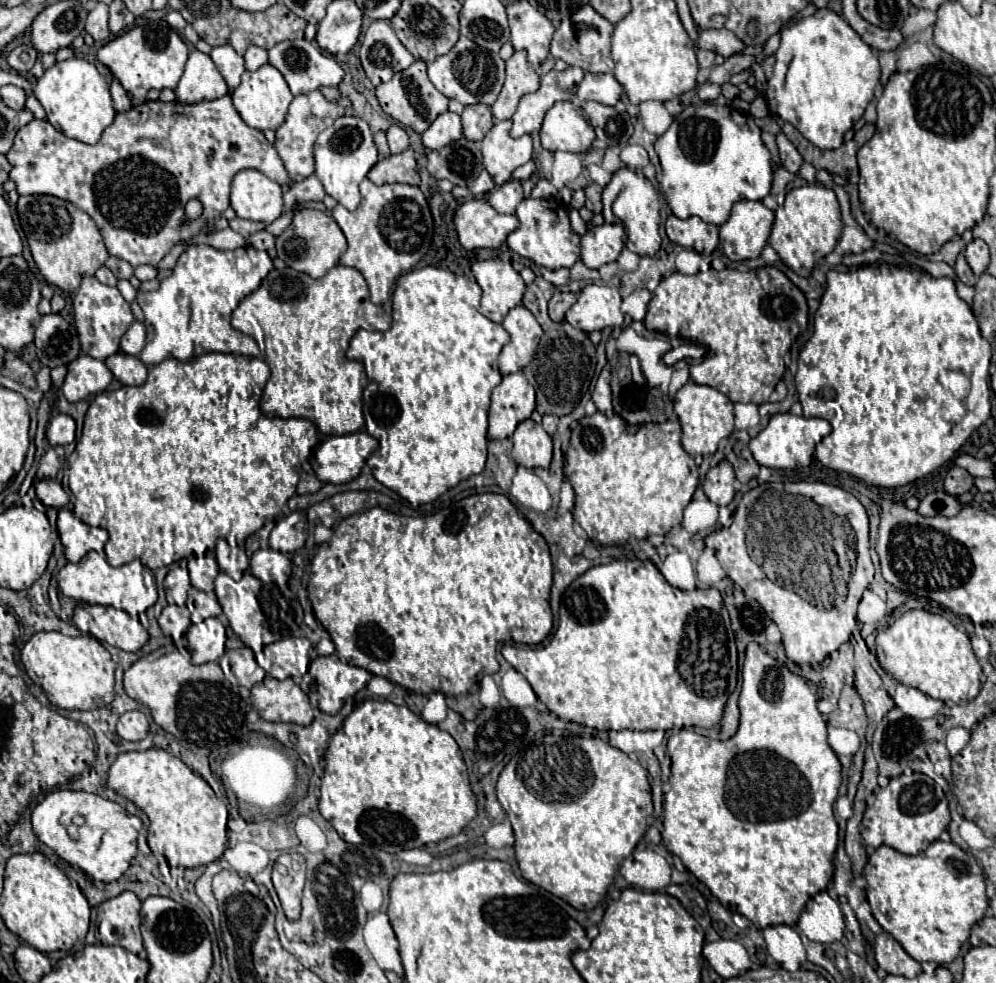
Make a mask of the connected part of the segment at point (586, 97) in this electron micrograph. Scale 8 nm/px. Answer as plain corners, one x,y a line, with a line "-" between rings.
585,73
583,81
577,85
577,99
579,101
597,101
603,105
615,105
621,99
621,85
619,81
611,75
593,75
593,73

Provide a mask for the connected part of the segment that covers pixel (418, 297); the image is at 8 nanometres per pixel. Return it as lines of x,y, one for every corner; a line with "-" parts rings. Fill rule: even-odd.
423,267
401,275
392,295
392,325
383,333
359,329
347,349
349,359
363,361
369,383
363,393
365,423
389,423
385,439
367,459
375,479
399,493
413,507
441,497
459,481
477,475
485,467
488,454
489,397
501,381
497,357
509,341
509,333
499,323
479,313
481,287
461,275
441,267

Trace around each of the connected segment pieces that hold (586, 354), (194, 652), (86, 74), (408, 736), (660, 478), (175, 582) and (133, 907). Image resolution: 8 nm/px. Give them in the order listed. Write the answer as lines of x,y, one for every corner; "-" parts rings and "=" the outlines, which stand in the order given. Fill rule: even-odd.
537,277
531,285
527,285
523,295
523,305
541,321
543,337
537,347
537,357
523,369
529,383
535,385
537,391
537,411
541,415
569,415
581,397
589,391
589,383
595,375
595,345
589,341
587,333
571,327
567,321
555,323
547,315
547,299
543,287
553,287
543,277
=
215,617
197,624
192,623
186,638
193,665
217,661
225,653
225,627
=
71,57
57,61
49,67
33,87
33,95
47,113
47,121
67,137
73,137
83,143
97,143
103,131
113,123
115,111
109,95
109,85
101,73
89,61
81,57
=
367,699
345,717
343,725
329,739
319,811
343,841
355,843
357,831
387,853
399,853
459,835
477,815
477,803
461,749
447,731
423,721
407,707
399,707
385,699
=
597,411
595,415
583,417
575,423
565,461
565,477
575,491
573,519
581,525
591,541
597,541
601,545
625,545
627,541
641,541
647,535
665,535
673,527
679,527
683,509
687,507
699,485
697,465
681,445
679,421
647,423
639,425
635,431
629,431
626,421
619,415
605,417
=
171,567
165,581
163,581
163,587
165,587
165,595
167,595
167,601
169,603
175,603
175,605
185,605
185,599
187,599
187,591
191,589
191,583
189,583
189,573
187,569
181,569
181,567
=
125,891
97,907
99,917
99,941
103,945
121,945
131,953
143,951
143,939
139,933
141,901
135,893

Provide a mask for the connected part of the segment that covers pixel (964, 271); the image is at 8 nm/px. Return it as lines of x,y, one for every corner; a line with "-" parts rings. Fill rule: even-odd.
959,253
959,257
957,257
955,273
957,273
957,277
959,277
965,285
975,285
975,283
977,283
977,277
975,277
975,275
973,275
973,271
969,269
969,265
967,265
967,261
965,261
965,255
963,255
963,253

